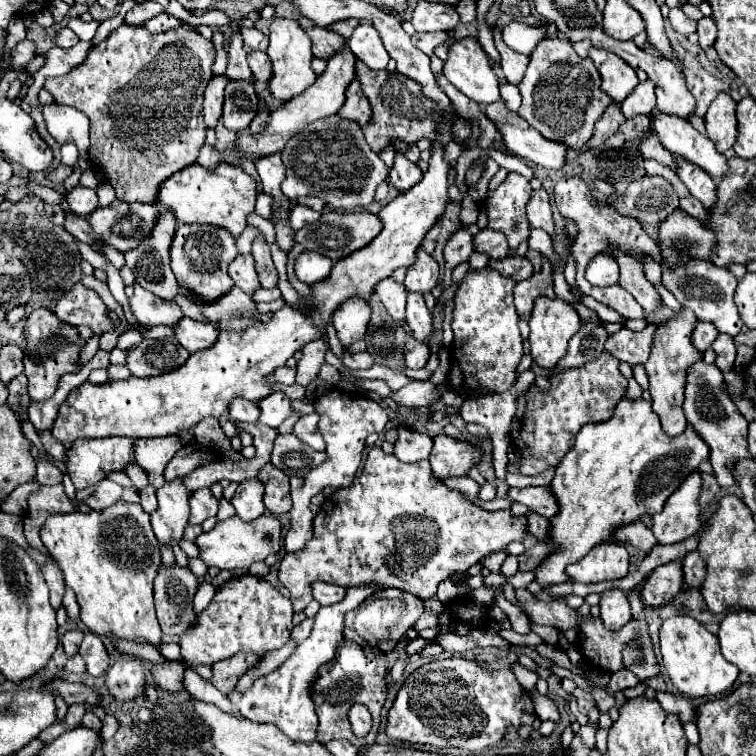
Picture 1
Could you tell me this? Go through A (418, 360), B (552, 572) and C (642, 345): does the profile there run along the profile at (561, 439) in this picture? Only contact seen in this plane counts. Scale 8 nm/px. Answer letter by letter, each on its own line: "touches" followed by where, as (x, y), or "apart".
A: apart
B: touches (586, 424)
C: touches (611, 355)

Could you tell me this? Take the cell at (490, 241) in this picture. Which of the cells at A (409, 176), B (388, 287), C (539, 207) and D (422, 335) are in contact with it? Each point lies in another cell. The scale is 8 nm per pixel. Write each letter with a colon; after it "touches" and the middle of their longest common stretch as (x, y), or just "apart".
A: apart
B: apart
C: apart
D: apart

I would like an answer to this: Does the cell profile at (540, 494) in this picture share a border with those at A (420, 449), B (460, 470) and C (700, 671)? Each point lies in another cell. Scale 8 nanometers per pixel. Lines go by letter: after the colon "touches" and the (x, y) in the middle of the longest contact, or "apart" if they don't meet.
A: apart
B: apart
C: apart

